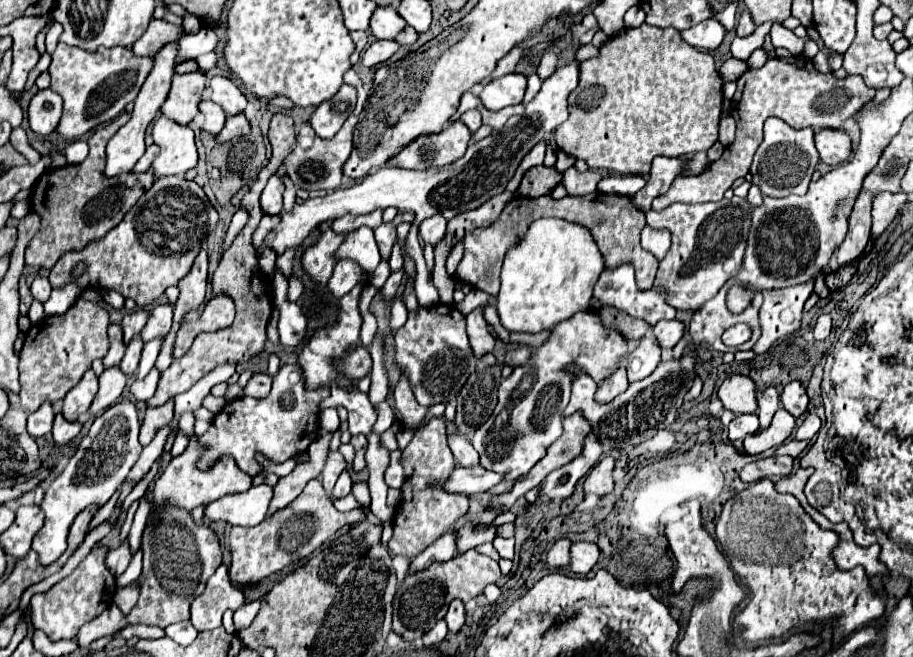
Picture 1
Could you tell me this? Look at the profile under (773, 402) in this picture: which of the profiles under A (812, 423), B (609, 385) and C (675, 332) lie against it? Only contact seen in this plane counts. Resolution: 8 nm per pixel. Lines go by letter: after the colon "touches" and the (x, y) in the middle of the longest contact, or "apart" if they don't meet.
A: apart
B: apart
C: apart

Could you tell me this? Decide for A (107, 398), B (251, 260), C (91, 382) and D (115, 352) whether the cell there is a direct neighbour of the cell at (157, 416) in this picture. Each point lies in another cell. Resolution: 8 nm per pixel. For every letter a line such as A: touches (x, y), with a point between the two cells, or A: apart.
A: apart
B: touches (161, 404)
C: apart
D: apart

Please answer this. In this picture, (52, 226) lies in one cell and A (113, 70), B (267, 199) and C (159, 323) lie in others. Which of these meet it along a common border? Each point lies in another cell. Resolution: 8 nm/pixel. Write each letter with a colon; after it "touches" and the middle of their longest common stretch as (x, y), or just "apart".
A: touches (110, 120)
B: apart
C: apart

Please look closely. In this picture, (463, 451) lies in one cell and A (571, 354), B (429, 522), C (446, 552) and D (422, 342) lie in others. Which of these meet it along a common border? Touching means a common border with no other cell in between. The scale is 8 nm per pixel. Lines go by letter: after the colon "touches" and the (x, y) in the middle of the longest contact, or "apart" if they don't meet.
A: touches (475, 450)
B: touches (449, 447)
C: apart
D: apart

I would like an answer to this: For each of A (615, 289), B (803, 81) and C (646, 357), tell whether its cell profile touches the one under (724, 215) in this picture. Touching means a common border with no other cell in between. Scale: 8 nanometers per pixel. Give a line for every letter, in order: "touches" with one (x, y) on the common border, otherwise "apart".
A: touches (664, 297)
B: touches (687, 202)
C: apart

